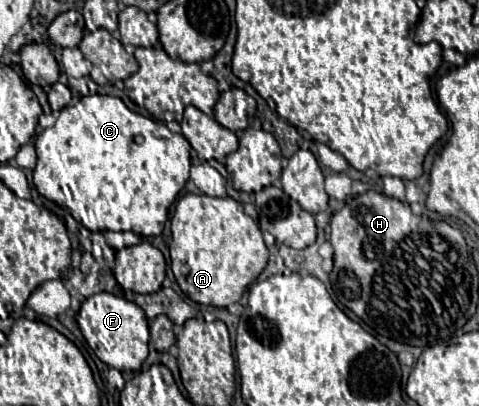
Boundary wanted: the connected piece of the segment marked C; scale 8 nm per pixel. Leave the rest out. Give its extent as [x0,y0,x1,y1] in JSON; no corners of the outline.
[33,94,191,236]

